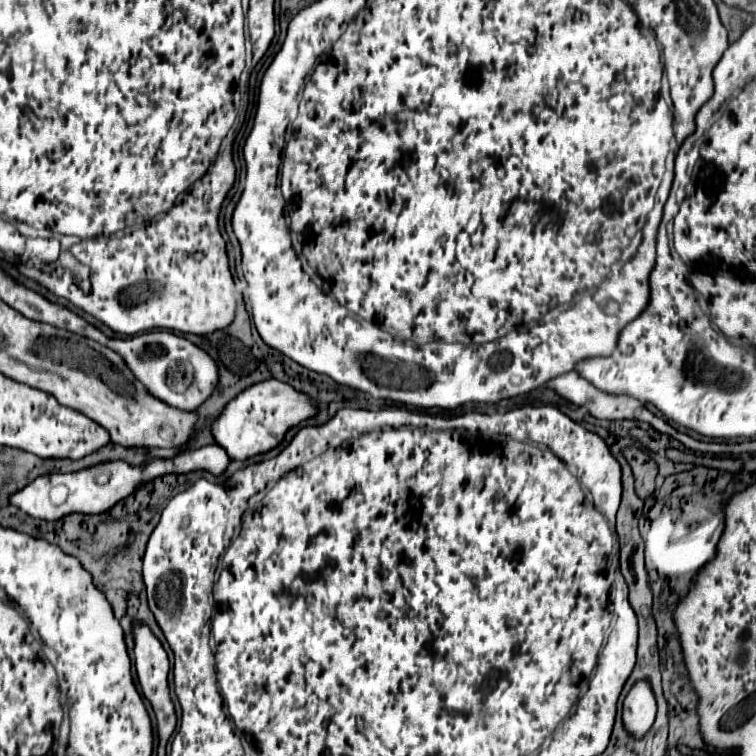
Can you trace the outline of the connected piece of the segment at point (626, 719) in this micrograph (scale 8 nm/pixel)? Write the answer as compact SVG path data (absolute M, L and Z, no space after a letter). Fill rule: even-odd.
M647 678L637 680L623 700L623 724L633 736L643 736L655 720L655 696Z

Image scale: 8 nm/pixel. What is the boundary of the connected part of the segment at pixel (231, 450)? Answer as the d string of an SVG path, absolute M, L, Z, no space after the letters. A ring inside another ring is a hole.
M271 378L265 382L253 384L241 390L237 396L233 396L225 404L221 414L213 420L211 434L215 442L227 450L229 458L245 460L245 458L251 458L255 454L275 448L291 426L297 426L305 418L313 416L313 412L315 408L305 394L299 394L289 384Z

